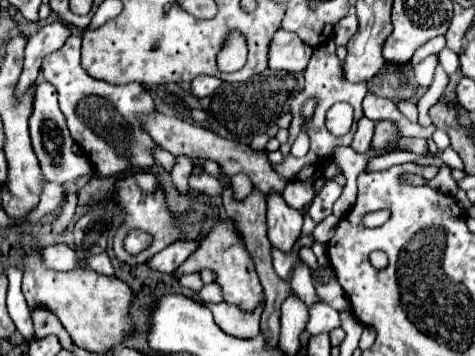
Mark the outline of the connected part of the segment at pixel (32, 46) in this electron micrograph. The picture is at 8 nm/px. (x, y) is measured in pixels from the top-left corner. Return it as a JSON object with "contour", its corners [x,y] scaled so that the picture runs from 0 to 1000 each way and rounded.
{"contour":[[[114,59],[114,65],[88,70],[80,81],[80,93],[72,104],[63,104],[63,115],[55,126],[51,199],[46,199],[42,233],[34,244],[38,267],[51,267],[51,256],[76,228],[80,199],[84,199],[84,177],[97,160],[97,149],[109,149],[122,132],[131,132],[147,98],[152,98],[147,70],[139,70],[131,59]]]}

